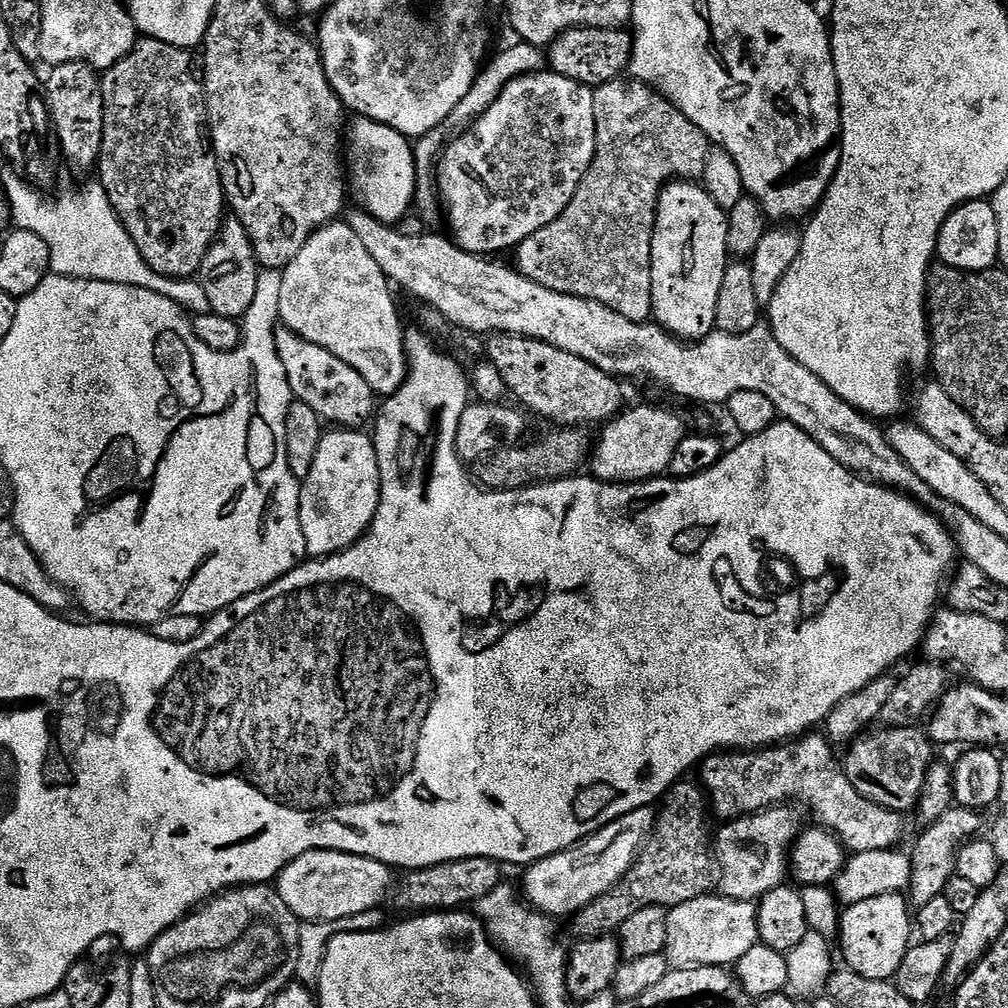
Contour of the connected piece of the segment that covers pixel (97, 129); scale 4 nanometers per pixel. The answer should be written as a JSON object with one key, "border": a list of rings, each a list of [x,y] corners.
{"border":[[[71,60],[55,65],[46,76],[46,99],[48,114],[52,117],[52,126],[58,148],[80,168],[97,167],[104,141],[104,86],[102,76],[85,60]]]}

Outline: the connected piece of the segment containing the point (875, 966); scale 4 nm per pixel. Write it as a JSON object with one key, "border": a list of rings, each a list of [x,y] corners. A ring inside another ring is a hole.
{"border":[[[892,893],[868,898],[843,909],[838,943],[844,947],[847,967],[851,971],[871,980],[891,981],[895,977],[896,971],[902,966],[902,958],[914,940],[914,916],[911,911],[908,913],[908,908],[909,901],[903,895]]]}

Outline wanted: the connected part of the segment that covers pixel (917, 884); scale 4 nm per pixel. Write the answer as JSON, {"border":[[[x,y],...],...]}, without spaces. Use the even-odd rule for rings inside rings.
{"border":[[[953,806],[942,814],[936,821],[929,823],[916,840],[916,845],[910,849],[912,858],[912,887],[910,889],[910,900],[917,909],[926,906],[933,898],[944,894],[946,886],[952,876],[957,875],[956,857],[960,849],[969,840],[977,839],[984,828],[984,820],[979,811],[974,808],[961,808]]]}

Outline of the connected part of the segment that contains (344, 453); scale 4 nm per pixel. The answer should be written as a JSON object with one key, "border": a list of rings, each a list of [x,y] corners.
{"border":[[[364,430],[325,431],[300,493],[300,521],[308,556],[327,558],[355,544],[371,526],[379,505],[380,467],[373,437]]]}

